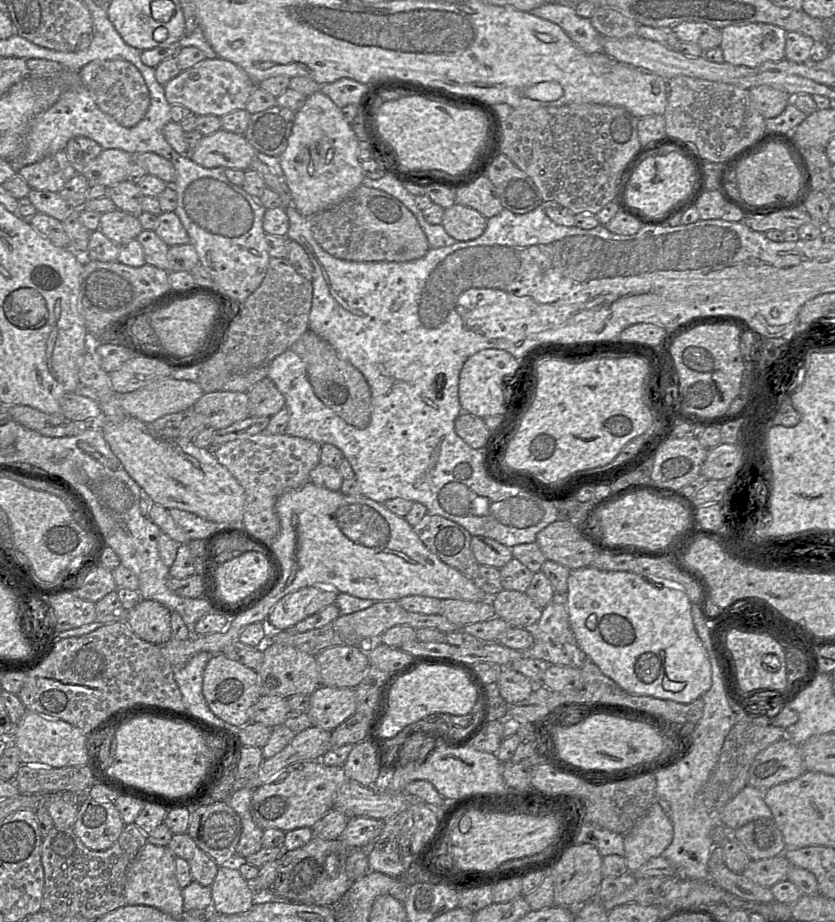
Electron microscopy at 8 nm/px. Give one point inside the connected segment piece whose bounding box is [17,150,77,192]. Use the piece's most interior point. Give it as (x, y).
(51, 173)

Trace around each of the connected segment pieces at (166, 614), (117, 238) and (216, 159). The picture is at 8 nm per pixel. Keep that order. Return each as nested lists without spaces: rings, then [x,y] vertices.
[[[140,599],[127,611],[126,623],[141,639],[160,645],[171,637],[170,610],[155,600]]]
[[[115,209],[102,213],[99,230],[115,244],[122,245],[136,239],[143,227],[137,215]]]
[[[223,128],[203,136],[197,146],[189,152],[195,163],[205,168],[250,169],[257,151],[244,135],[238,135]]]

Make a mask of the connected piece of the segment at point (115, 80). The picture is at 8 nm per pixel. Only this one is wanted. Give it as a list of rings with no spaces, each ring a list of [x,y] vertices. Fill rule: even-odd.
[[[95,60],[86,64],[79,74],[99,109],[121,126],[131,128],[143,119],[150,105],[150,94],[142,74],[133,64],[123,60]]]

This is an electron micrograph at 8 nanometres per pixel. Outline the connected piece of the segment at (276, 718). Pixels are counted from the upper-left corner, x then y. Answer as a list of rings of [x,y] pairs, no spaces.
[[[262,695],[251,707],[250,721],[262,723],[269,728],[283,725],[291,711],[287,698],[275,695]]]

